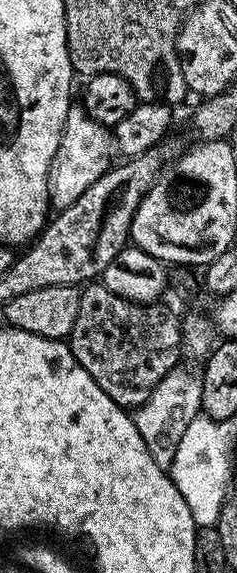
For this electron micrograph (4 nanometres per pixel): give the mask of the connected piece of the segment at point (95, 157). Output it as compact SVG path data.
M71 105L68 117L64 121L64 129L60 137L58 152L54 165L50 169L50 201L55 208L61 209L72 205L92 181L96 181L106 171L110 170L110 150L115 150L116 143L112 138L111 128L91 119L81 106Z

